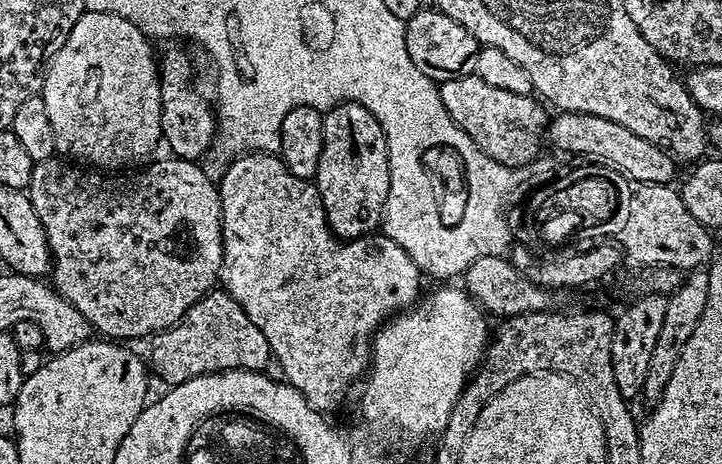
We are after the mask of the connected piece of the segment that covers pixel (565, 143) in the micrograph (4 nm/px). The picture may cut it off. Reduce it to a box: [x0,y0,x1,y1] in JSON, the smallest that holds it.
[546,112,675,184]

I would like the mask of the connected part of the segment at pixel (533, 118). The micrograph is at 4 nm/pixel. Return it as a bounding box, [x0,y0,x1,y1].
[439,74,542,168]

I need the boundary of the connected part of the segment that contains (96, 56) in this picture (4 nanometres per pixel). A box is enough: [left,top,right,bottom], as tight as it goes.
[42,11,162,170]

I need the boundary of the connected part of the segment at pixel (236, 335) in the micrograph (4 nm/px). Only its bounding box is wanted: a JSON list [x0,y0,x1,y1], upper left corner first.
[146,290,272,386]

